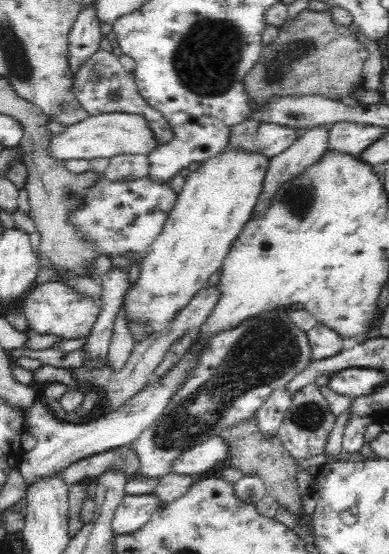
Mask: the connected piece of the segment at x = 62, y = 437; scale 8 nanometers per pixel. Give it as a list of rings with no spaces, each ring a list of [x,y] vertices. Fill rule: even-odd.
[[[188,350],[186,356],[182,358],[182,362],[171,368],[163,379],[159,381],[152,379],[141,393],[133,396],[127,403],[124,403],[124,406],[114,412],[109,412],[100,419],[90,420],[89,423],[65,423],[58,420],[46,401],[35,397],[25,414],[24,426],[26,432],[36,436],[37,443],[31,450],[24,451],[18,466],[22,479],[24,479],[24,494],[27,494],[27,490],[40,479],[60,475],[64,468],[74,464],[77,460],[124,445],[128,446],[133,440],[136,440],[140,433],[144,432],[160,416],[162,410],[166,408],[170,396],[178,388],[178,384],[184,384],[188,370],[192,370],[196,364],[195,356]]]

